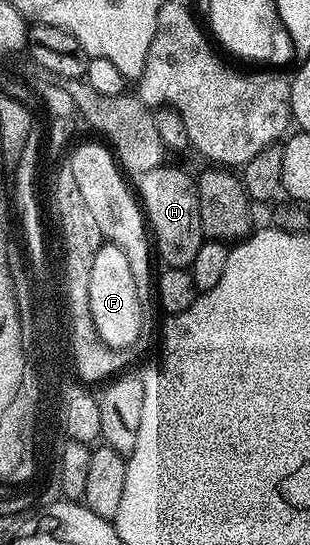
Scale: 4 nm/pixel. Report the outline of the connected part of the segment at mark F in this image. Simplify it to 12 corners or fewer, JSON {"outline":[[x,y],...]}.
{"outline":[[102,243],[89,302],[99,339],[132,350],[143,327],[127,255]]}

